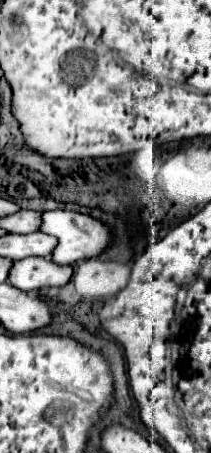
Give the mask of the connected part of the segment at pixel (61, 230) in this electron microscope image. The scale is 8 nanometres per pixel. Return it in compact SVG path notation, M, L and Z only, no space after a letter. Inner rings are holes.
M46 211L42 215L42 231L58 239L58 245L52 251L52 261L58 265L70 265L78 259L98 257L112 243L112 229L106 223L78 211Z

